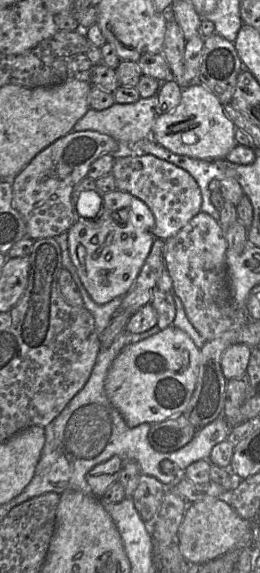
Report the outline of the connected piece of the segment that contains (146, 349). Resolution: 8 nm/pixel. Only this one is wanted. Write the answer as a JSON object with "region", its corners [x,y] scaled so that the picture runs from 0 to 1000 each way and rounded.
{"region":[[[650,569],[465,611],[415,647],[404,686],[500,747],[692,724],[750,679],[769,618],[719,581]]]}

